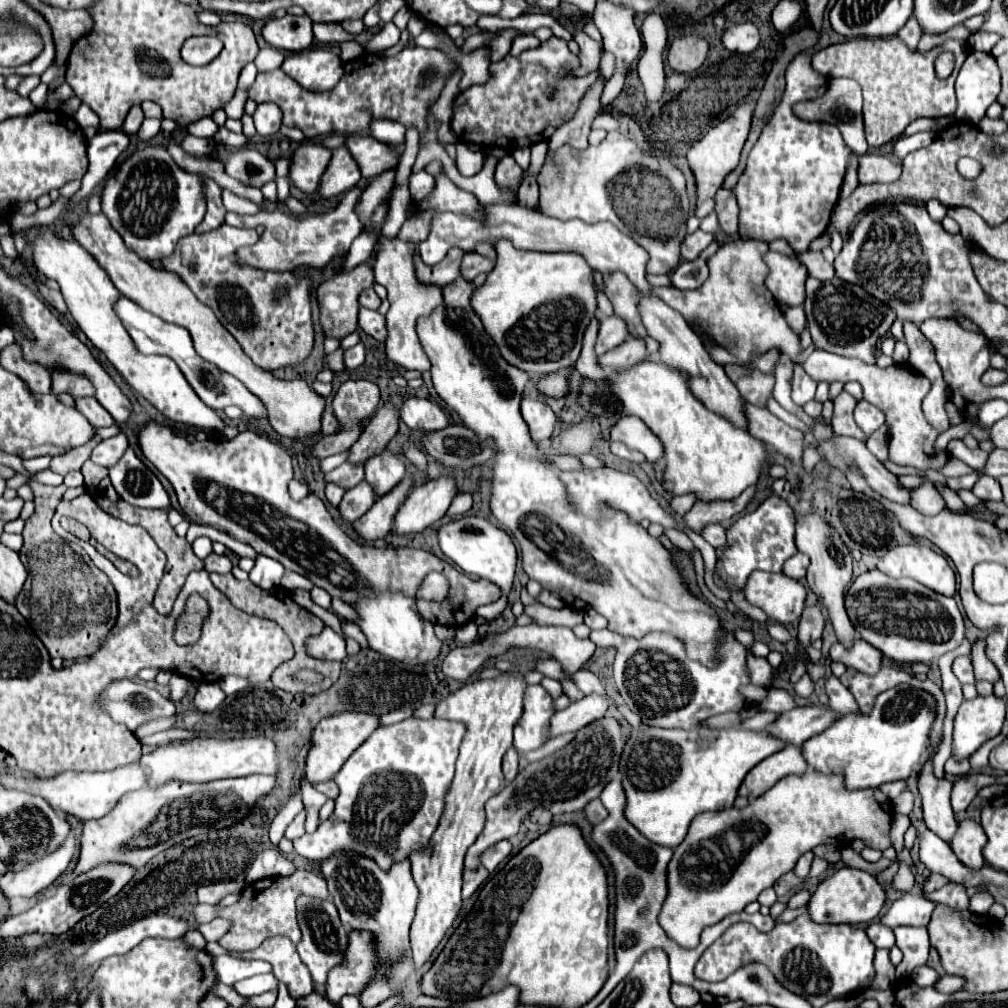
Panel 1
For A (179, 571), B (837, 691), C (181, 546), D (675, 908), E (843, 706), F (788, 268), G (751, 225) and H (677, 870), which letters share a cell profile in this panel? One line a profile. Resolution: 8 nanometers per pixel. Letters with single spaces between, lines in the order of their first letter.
A C
B E
D H
F
G

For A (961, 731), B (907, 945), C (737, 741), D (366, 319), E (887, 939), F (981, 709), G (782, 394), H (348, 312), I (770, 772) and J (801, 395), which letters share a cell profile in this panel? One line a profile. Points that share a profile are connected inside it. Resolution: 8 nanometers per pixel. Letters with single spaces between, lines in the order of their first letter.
A F
B
C
D
E
G
H
I
J

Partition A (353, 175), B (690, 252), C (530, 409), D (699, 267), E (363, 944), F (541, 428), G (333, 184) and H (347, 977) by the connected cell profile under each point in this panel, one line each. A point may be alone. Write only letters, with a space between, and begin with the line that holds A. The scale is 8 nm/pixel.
A G
B
C F
D
E H

